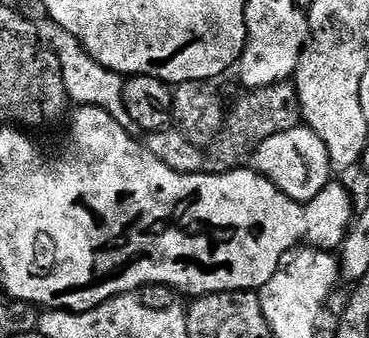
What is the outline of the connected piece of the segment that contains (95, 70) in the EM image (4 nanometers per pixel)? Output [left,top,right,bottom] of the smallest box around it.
[34,17,140,136]

